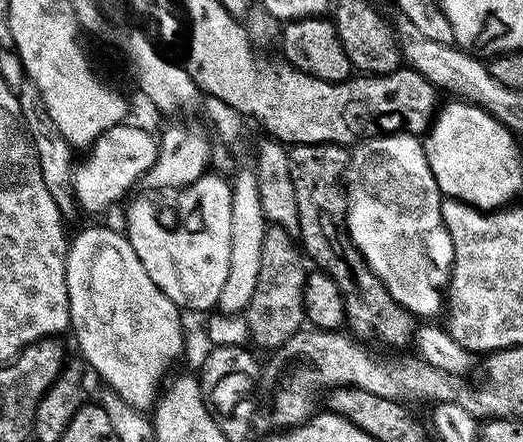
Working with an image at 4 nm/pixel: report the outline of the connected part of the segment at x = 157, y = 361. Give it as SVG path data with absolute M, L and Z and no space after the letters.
M94 225L91 229L82 229L75 237L73 234L66 250L66 282L68 283L68 303L70 304L70 329L72 334L74 333L75 339L78 340L78 349L82 352L79 353L81 360L85 361L93 372L95 369L106 380L103 382L118 392L120 399L132 403L132 407L137 409L149 410L158 399L160 386L167 380L166 372L173 367L174 360L182 353L181 315L183 316L183 314L180 312L179 306L174 305L172 299L168 299L168 295L164 295L164 291L160 291L160 287L156 287L156 283L152 283L148 271L144 271L144 263L140 263L136 251L132 251L132 243L127 239L125 232L118 230L117 233L116 230L109 229L106 225Z

